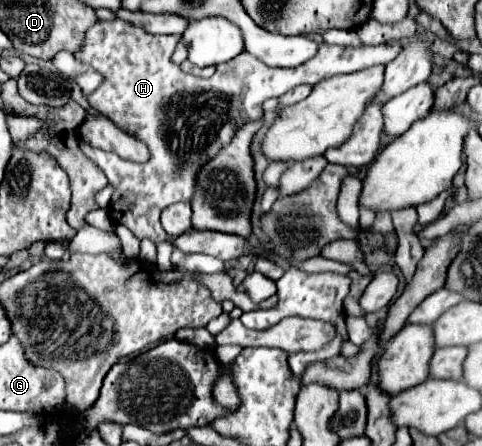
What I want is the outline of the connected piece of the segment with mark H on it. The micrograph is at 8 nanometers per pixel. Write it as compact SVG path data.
M119 18L115 20L105 20L97 22L85 32L83 46L75 52L75 58L81 62L87 62L91 68L95 68L99 74L103 74L103 84L87 96L89 106L93 110L99 110L103 116L131 134L133 138L141 140L147 144L151 158L147 162L131 162L125 158L119 158L113 152L95 150L83 140L79 140L81 151L93 164L97 164L103 174L107 176L109 184L115 188L109 204L109 214L113 222L123 224L129 228L139 240L149 238L153 244L159 242L171 242L173 246L173 236L169 236L161 226L159 226L159 214L165 206L175 204L175 202L189 202L195 192L197 184L197 174L199 170L215 158L215 154L227 146L239 126L251 120L259 120L263 116L263 102L269 98L279 98L285 92L293 90L299 84L319 84L325 78L331 78L335 74L347 74L355 70L363 70L375 64L387 64L391 62L399 52L401 44L391 42L391 44L381 44L381 46L363 46L363 48L341 48L341 46L329 46L321 44L317 54L307 60L301 66L295 68L269 68L257 58L251 58L251 54L241 52L233 60L219 64L215 74L211 78L199 78L193 74L185 74L179 66L171 62L171 54L179 42L179 36L157 36L157 34L147 34L143 28L131 26L129 22L123 22Z

